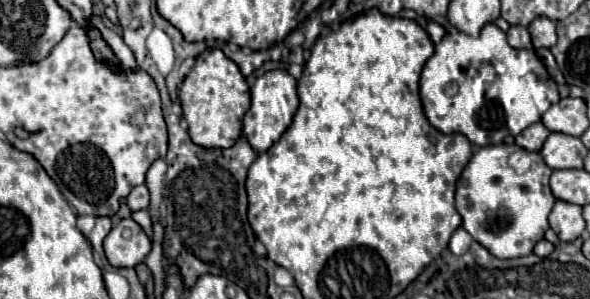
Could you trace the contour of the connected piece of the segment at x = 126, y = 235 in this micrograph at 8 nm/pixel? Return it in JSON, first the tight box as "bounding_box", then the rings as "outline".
{"bounding_box":[104,219,150,267],"outline":[[[122,219],[104,239],[106,259],[112,267],[136,267],[144,263],[150,249],[150,239],[132,219]]]}

